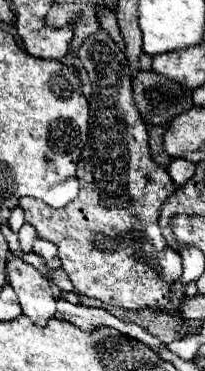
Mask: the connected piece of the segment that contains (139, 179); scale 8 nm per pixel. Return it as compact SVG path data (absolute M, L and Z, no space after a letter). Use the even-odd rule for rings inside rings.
M105 30L87 36L77 50L77 56L93 80L93 96L89 100L89 140L77 164L77 180L81 184L79 196L63 208L51 208L49 204L43 204L43 200L29 196L19 200L19 206L25 212L25 220L35 226L39 238L51 240L59 246L61 268L69 274L79 294L117 308L137 310L149 306L175 316L179 304L187 298L185 284L177 282L181 276L181 260L167 260L167 242L157 224L161 204L175 192L175 186L167 170L159 168L159 164L151 160L147 126L139 118L131 98L131 68L127 68L125 54L115 46Z

